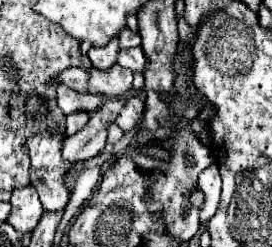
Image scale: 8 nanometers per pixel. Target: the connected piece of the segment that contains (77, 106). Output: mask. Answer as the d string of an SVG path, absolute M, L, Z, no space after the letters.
M58 85L58 107L70 115L70 113L94 113L102 105L102 95L92 93L78 93L66 85Z

